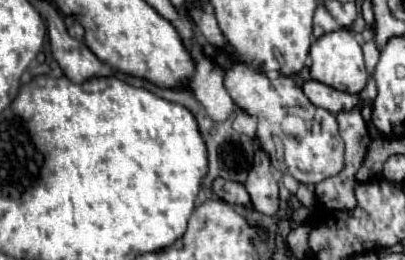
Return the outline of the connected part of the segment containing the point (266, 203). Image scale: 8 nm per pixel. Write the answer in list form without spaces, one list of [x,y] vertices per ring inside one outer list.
[[[256,151],[254,167],[248,173],[246,191],[250,193],[252,205],[256,211],[264,215],[276,215],[280,197],[278,197],[278,181],[270,173],[270,159],[266,151]]]

